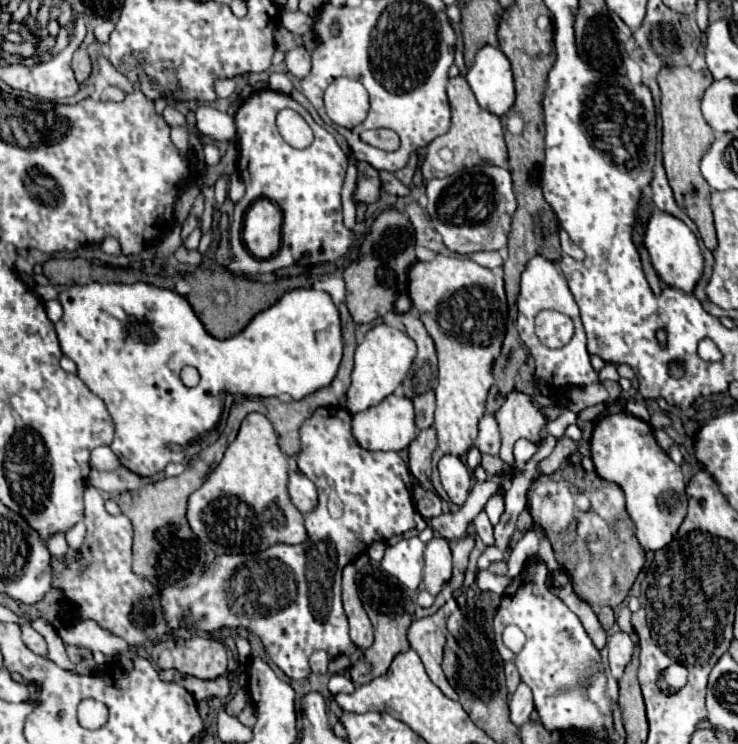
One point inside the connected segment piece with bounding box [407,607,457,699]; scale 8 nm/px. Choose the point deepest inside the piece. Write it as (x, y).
(427, 636)

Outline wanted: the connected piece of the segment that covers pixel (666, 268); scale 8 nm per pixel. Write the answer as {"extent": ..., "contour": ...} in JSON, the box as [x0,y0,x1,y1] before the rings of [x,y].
{"extent":[645,213,705,293],"contour":[[[655,213],[649,219],[647,231],[645,231],[645,247],[651,255],[653,267],[659,273],[659,277],[671,285],[677,287],[685,293],[693,293],[697,281],[703,277],[703,267],[705,267],[705,259],[701,255],[699,249],[699,241],[695,237],[695,233],[677,217],[669,215],[669,213]]]}

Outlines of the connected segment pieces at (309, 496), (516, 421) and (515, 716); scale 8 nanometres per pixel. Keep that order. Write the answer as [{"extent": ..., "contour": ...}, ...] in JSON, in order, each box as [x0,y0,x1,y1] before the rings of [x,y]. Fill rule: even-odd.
[{"extent":[289,473,317,513],"contour":[[[289,473],[289,497],[301,513],[311,513],[317,505],[317,489],[303,473]]]},{"extent":[495,391,546,467],"contour":[[[513,391],[507,395],[505,403],[501,405],[501,409],[497,411],[495,417],[499,423],[499,431],[501,431],[499,457],[513,467],[515,465],[515,461],[513,461],[515,441],[525,437],[525,439],[538,443],[546,421],[541,412],[533,407],[531,397],[519,393],[519,391]]]},{"extent":[509,683,535,727],"contour":[[[519,683],[517,691],[511,695],[509,709],[511,709],[511,721],[513,721],[517,727],[531,719],[531,713],[533,713],[535,707],[533,707],[533,693],[529,691],[529,685]]]}]

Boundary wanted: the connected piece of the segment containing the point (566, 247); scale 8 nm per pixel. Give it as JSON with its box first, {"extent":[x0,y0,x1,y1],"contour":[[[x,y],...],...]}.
{"extent":[559,229,585,261],"contour":[[[563,229],[559,231],[559,237],[561,237],[561,249],[563,249],[565,255],[569,255],[569,257],[573,257],[573,259],[577,259],[577,261],[583,261],[583,259],[585,259],[585,253],[569,239],[569,235],[567,235]]]}

